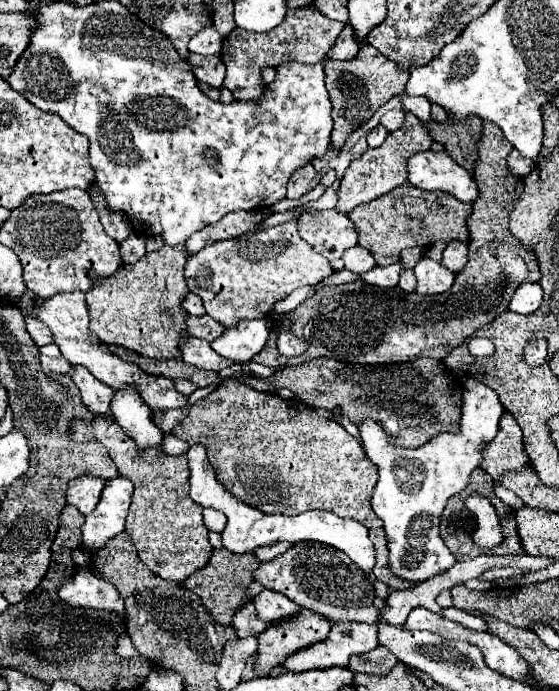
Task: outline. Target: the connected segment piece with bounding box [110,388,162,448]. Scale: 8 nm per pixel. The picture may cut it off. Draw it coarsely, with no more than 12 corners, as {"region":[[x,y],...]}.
{"region":[[132,388],[114,392],[110,410],[140,448],[162,442],[152,410]]}

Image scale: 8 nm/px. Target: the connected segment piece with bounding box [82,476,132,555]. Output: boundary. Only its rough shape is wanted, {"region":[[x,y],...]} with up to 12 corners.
{"region":[[106,480],[96,510],[82,526],[94,555],[124,530],[130,480]]}

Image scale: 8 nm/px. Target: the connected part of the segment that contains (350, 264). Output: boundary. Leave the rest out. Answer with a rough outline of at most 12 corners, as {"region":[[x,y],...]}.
{"region":[[362,246],[344,252],[344,268],[356,274],[376,266],[374,256]]}

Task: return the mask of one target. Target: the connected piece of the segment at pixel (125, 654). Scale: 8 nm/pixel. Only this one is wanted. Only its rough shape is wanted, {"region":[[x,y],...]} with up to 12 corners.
{"region":[[128,634],[118,638],[118,654],[122,658],[140,656]]}

